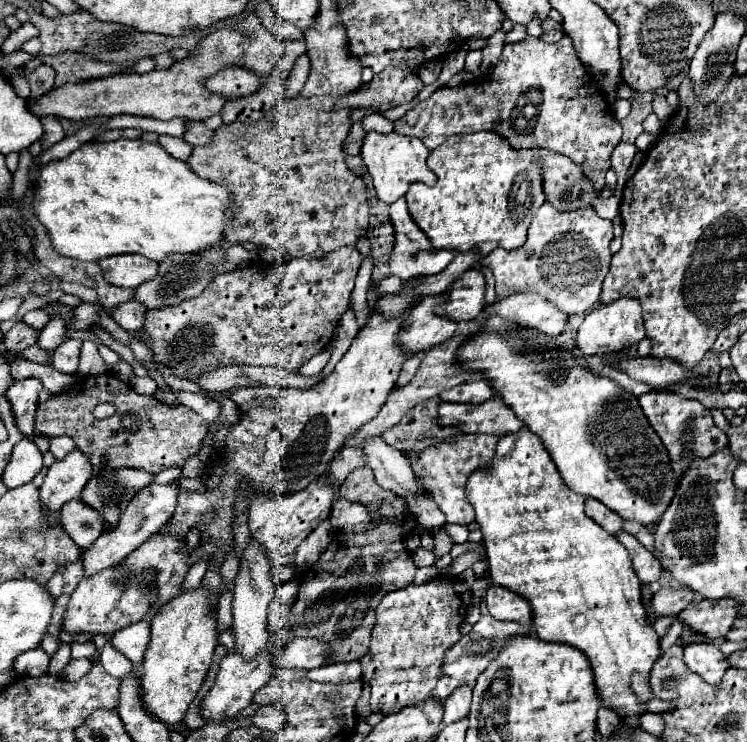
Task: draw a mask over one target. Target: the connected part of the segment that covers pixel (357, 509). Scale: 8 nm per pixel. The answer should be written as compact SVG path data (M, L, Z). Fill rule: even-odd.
M338 499L332 505L332 515L330 515L332 527L342 533L362 533L370 529L370 513L368 509L360 507L360 503Z

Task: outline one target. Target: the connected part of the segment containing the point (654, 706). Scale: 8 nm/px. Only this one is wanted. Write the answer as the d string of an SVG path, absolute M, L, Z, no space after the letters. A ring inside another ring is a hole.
M653 697L646 704L648 710L653 713L661 713L665 711L670 711L674 708L674 705L671 702L664 701L662 699Z

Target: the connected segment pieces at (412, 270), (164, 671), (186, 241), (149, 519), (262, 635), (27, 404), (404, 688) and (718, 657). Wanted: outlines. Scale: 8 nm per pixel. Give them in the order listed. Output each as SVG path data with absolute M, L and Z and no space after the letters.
M404 199L390 205L390 223L394 225L394 237L396 237L396 243L394 243L394 249L392 249L392 255L390 255L390 273L402 277L404 281L410 281L414 277L436 275L436 273L444 271L446 265L454 259L454 251L436 251L436 249L432 249L428 237L412 221Z
M204 587L180 593L176 601L166 603L150 623L150 645L144 653L142 673L138 675L140 701L144 709L160 723L176 725L184 719L212 663L214 647L218 643L216 595Z
M118 139L112 143L84 143L80 149L76 149L74 153L70 153L66 159L54 161L46 167L40 169L38 175L38 185L34 189L34 211L40 219L40 223L44 223L44 227L48 229L48 235L52 239L52 245L58 253L62 253L64 257L72 257L72 259L80 259L80 261L100 261L104 257L112 257L112 255L128 255L128 253L136 253L136 255L144 255L152 261L162 263L164 259L172 257L172 255L196 255L202 253L206 249L212 249L216 245L220 245L222 241L226 241L226 211L232 203L232 193L230 189L226 189L224 185L218 185L214 181L202 179L198 177L188 163L170 157L158 143L146 143L142 139Z
M152 483L152 485L144 487L144 489L140 489L138 493L134 493L130 503L122 511L122 517L120 517L120 523L118 523L116 531L114 533L104 533L102 537L96 539L96 543L90 549L86 549L82 553L84 577L92 577L92 575L100 573L102 569L118 565L128 553L132 553L136 547L140 547L148 537L158 533L158 529L166 521L170 521L174 509L176 509L178 489L180 489L180 483L170 483L170 485L156 485L156 483Z
M254 539L244 551L244 561L240 563L238 577L236 577L236 587L234 587L234 601L232 601L232 615L234 615L234 651L242 655L246 661L256 657L260 651L266 649L268 645L268 631L266 631L266 615L268 615L268 605L276 597L276 585L270 577L270 565L266 565L266 557L258 553L258 545L254 545Z
M22 379L22 381L14 381L14 385L6 391L6 399L14 411L14 421L26 439L34 435L38 393L42 389L44 387L38 379Z
M434 579L424 585L406 587L394 593L388 593L382 597L382 601L376 607L376 623L372 629L372 641L368 653L360 659L362 663L362 679L370 685L370 707L374 713L398 713L406 705L424 701L432 697L432 691L436 687L436 681L444 675L442 663L444 653L460 641L460 625L464 623L464 613L458 611L458 595L452 585L462 585L456 579Z
M712 643L686 645L684 647L684 661L690 671L698 673L712 687L720 687L724 673L730 669L728 659Z

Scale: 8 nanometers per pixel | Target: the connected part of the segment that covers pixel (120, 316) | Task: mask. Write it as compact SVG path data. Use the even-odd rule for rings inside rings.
M130 299L122 305L116 305L114 309L110 309L110 317L126 331L136 331L142 327L142 321L144 321L144 313L146 313L146 307L142 303L138 303L136 299Z

